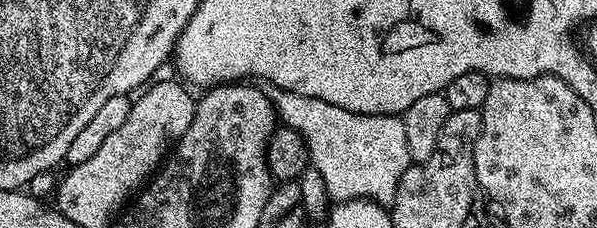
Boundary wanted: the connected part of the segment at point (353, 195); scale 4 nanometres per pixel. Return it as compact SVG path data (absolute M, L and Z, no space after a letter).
M276 91L271 94L272 106L276 109L277 118L285 126L300 133L307 149L307 156L310 158L311 168L318 170L322 178L325 179L328 196L333 202L341 201L377 201L379 205L385 207L391 206L392 200L396 198L398 191L398 183L402 179L402 175L408 170L409 165L413 164L410 155L410 147L406 147L406 127L404 126L404 118L400 115L387 113L386 115L370 115L369 113L355 113L354 111L346 111L342 107L338 107L334 103L326 103L321 97L303 97L297 93L286 93Z

